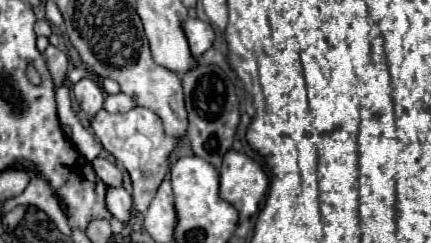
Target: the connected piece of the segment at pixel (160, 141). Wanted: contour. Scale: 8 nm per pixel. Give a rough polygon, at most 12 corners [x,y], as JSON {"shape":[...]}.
{"shape":[[135,106],[101,110],[91,128],[131,174],[145,212],[169,172],[179,138]]}

